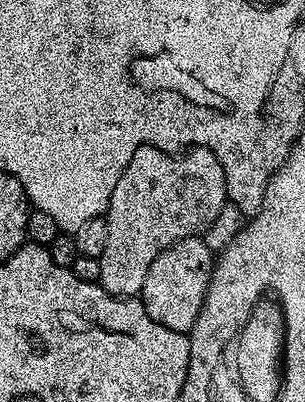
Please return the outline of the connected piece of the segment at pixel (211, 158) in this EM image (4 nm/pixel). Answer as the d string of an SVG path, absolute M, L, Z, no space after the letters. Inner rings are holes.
M147 144L140 146L136 154L132 154L132 162L128 162L120 182L116 182L116 190L112 190L110 204L106 207L104 218L108 222L108 239L104 254L98 256L98 283L113 296L137 297L144 286L144 278L148 278L148 266L156 262L158 255L184 238L205 233L205 228L217 222L222 207L227 207L227 204L224 170L210 148L191 146L181 154L175 154Z

